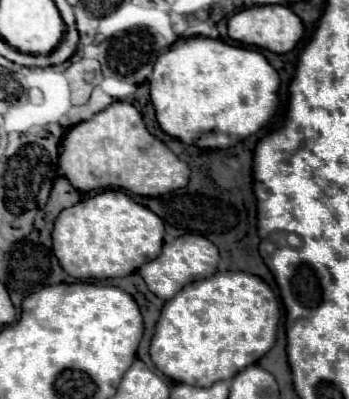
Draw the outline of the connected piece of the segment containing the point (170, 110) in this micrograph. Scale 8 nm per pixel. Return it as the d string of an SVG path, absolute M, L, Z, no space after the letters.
M192 36L174 42L154 64L150 96L160 128L200 148L228 148L256 134L276 112L278 72L250 48Z

